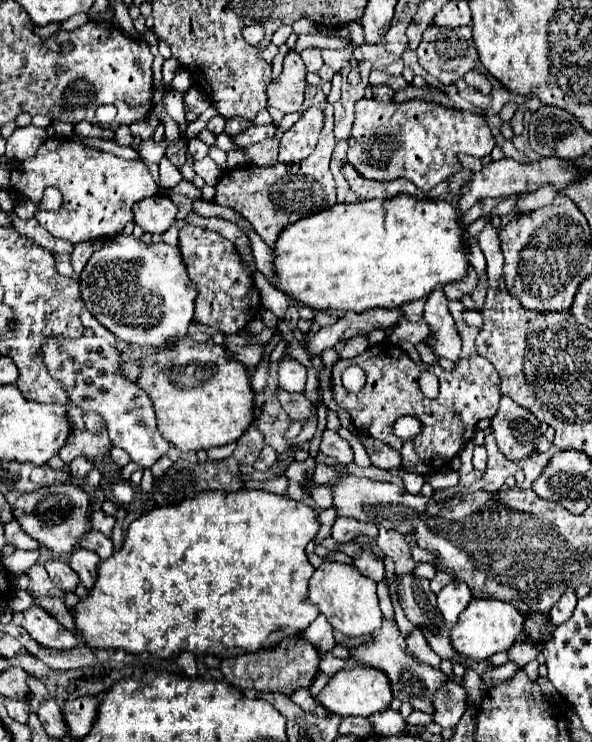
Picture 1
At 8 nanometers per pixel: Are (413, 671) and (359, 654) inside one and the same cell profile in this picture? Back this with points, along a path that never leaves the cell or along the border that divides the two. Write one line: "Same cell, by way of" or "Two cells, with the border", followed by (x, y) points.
Same cell, by way of (387, 655)

